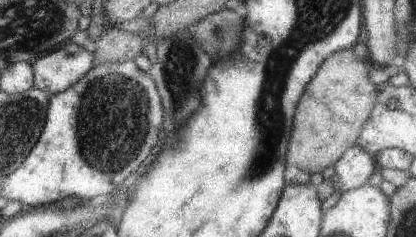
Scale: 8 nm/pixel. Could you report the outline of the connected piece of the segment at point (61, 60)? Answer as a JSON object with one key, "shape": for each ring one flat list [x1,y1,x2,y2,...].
{"shape":[[70,41,38,57,33,63,33,86,51,95,76,84,95,64,93,54]]}

